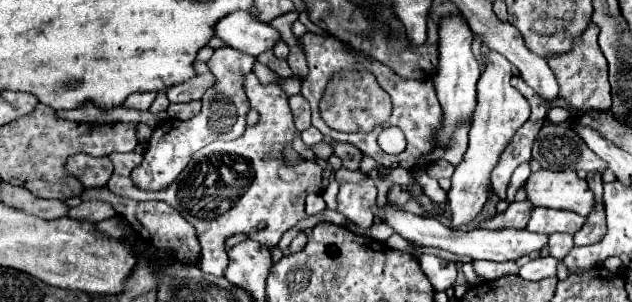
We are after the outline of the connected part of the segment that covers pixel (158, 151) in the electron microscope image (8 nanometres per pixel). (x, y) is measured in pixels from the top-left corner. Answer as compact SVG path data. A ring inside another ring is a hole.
M231 47L215 49L207 65L215 75L217 85L213 85L213 89L209 89L209 93L205 93L205 97L201 99L203 109L197 117L187 121L167 119L153 129L149 147L143 155L143 163L137 167L133 175L133 179L137 181L137 187L155 189L155 191L163 189L165 185L169 185L169 181L173 181L173 177L177 177L177 173L181 173L181 169L185 169L185 165L189 163L189 157L193 157L195 151L199 151L211 141L217 141L217 139L233 141L245 133L245 127L247 127L245 115L249 113L251 107L245 91L241 89L241 77L253 69L253 63L255 63L255 57L241 53L237 49L231 49Z

